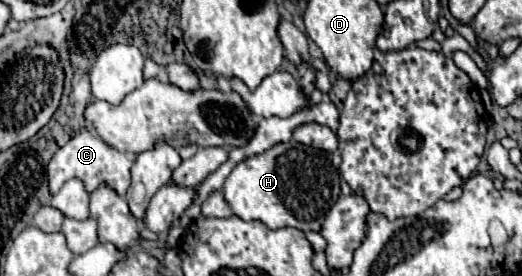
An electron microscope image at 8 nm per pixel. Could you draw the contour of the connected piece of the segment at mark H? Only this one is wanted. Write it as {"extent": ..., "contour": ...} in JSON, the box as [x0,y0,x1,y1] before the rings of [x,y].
{"extent":[224,140,338,232],"contour":[[[294,140],[242,160],[224,182],[224,198],[232,212],[242,220],[260,220],[272,230],[292,226],[302,232],[318,232],[338,196],[338,154],[328,154]]]}

